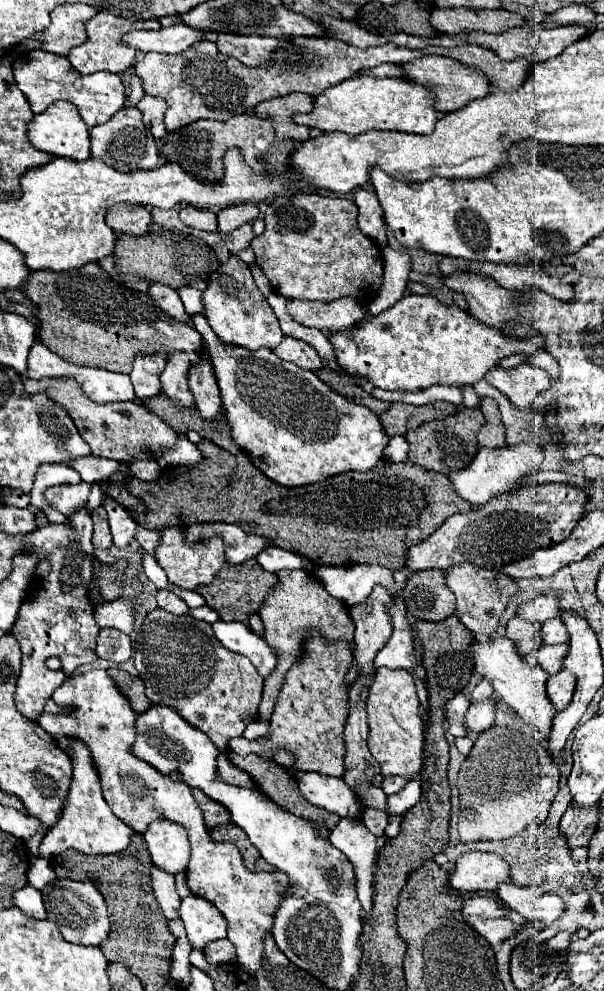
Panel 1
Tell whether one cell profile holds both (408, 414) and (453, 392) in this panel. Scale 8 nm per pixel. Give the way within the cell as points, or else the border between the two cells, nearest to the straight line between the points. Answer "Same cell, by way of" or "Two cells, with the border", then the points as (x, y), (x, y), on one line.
Two cells, with the border (391, 404), (400, 402), (422, 406), (445, 401), (460, 407)

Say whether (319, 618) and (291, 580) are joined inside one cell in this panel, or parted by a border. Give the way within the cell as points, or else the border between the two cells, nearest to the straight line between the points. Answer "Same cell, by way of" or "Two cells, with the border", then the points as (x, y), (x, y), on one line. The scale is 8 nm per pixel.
Same cell, by way of (297, 609)

